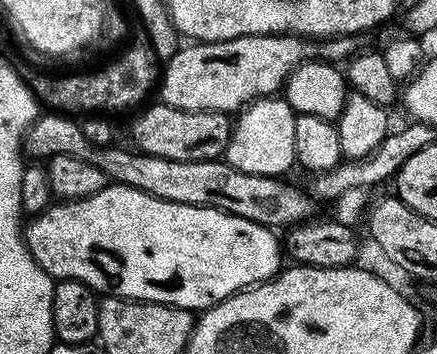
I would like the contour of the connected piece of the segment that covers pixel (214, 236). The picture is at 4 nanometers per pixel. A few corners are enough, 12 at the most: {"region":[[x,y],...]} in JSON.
{"region":[[111,183],[24,228],[95,293],[205,310],[283,267],[275,233]]}

